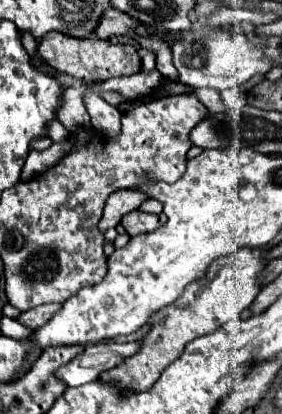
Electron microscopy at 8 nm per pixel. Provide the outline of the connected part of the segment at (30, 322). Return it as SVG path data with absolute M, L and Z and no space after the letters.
M50 304L50 306L38 306L38 308L34 308L34 310L22 312L16 320L22 322L26 328L36 330L36 328L40 328L42 324L46 324L46 320L48 320L58 308L60 308L60 306L54 306L54 304Z

